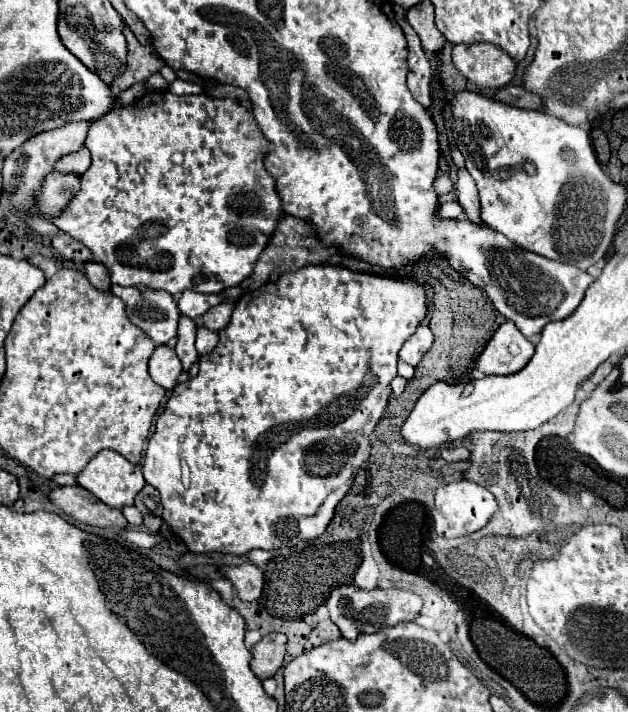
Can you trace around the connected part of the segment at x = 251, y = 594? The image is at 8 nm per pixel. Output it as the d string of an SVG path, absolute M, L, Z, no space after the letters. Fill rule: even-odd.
M244 563L240 567L222 567L222 573L232 581L242 601L254 601L262 595L264 575L254 563Z

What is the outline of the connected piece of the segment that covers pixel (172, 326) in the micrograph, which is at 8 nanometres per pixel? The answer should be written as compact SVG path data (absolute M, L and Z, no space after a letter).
M112 285L110 293L126 305L126 317L156 345L166 345L178 333L178 303L168 291Z

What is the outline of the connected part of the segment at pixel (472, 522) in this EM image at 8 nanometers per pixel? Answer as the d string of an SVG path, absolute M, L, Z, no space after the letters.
M458 479L458 481L446 483L436 491L436 501L430 517L432 517L434 531L440 537L464 537L482 529L490 521L496 509L498 509L496 499L492 497L492 493L488 493L488 489L466 479Z

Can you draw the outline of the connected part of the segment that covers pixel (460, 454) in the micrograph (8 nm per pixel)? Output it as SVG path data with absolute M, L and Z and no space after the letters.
M456 445L456 447L444 447L442 449L442 459L448 461L448 463L454 463L454 461L466 461L470 457L470 451L462 445Z

